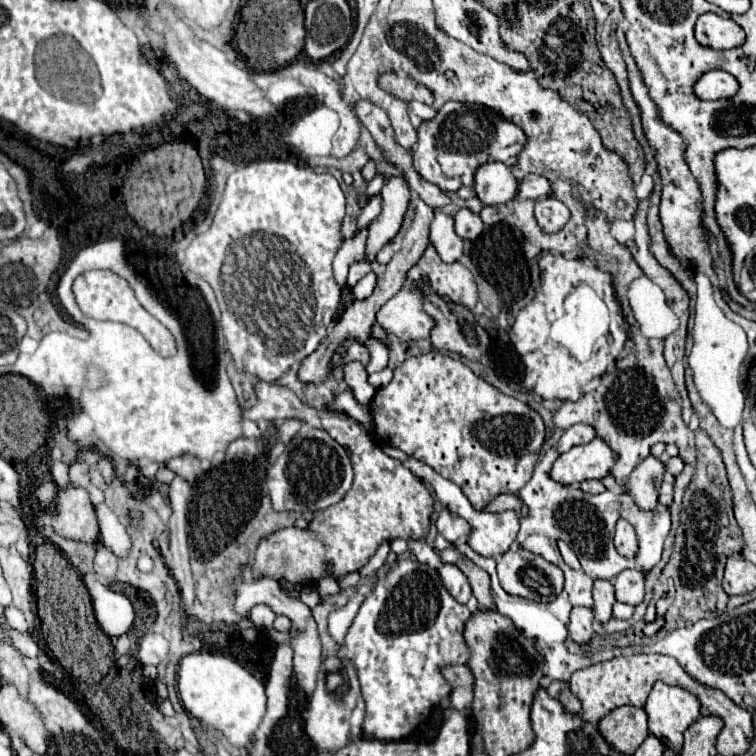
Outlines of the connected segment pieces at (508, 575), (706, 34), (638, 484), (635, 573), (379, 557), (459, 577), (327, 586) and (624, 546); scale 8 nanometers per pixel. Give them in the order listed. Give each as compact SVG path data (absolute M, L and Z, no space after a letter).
M510 549L504 555L500 555L498 577L500 577L500 585L506 593L516 595L516 597L524 597L530 601L542 601L542 603L556 599L556 595L562 591L562 585L564 585L564 575L562 575L560 567L548 563L542 555L530 553L526 549L518 549L518 551Z
M704 13L696 21L696 41L712 49L736 49L744 43L744 29L728 17Z
M648 455L628 477L628 493L634 497L640 509L656 509L658 507L658 491L664 479L664 463Z
M626 569L614 579L614 587L618 601L638 605L644 597L644 573L638 569Z
M384 541L382 545L380 545L376 553L369 560L369 562L362 569L360 569L359 571L360 575L363 577L375 575L377 571L386 562L389 552L390 552L390 542Z
M444 563L440 569L440 579L444 581L444 587L448 589L448 593L452 593L452 597L456 597L456 601L460 603L466 603L470 599L470 585L468 585L468 579L464 577L464 573L456 567L456 565L448 565Z
M322 577L322 579L318 581L316 589L318 589L318 593L320 593L322 599L328 599L328 597L340 593L340 585L338 585L338 581L332 579L332 577Z
M620 519L616 523L616 535L614 535L614 545L616 545L616 551L628 559L634 559L638 555L638 539L636 539L636 533L634 533L634 527Z

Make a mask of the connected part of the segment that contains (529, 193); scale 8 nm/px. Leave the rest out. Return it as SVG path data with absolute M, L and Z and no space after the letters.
M524 175L520 179L518 195L522 199L538 199L552 193L552 183L542 175Z

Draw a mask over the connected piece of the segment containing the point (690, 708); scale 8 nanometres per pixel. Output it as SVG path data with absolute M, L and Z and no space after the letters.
M656 681L644 709L648 713L650 733L680 753L684 745L684 731L700 717L702 705L694 693Z

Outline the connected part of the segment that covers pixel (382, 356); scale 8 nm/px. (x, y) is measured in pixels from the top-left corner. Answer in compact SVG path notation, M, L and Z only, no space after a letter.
M370 335L370 339L364 345L370 351L370 363L368 363L366 371L368 373L382 371L386 367L386 363L388 363L388 347L384 345L384 341L376 341L376 337Z

